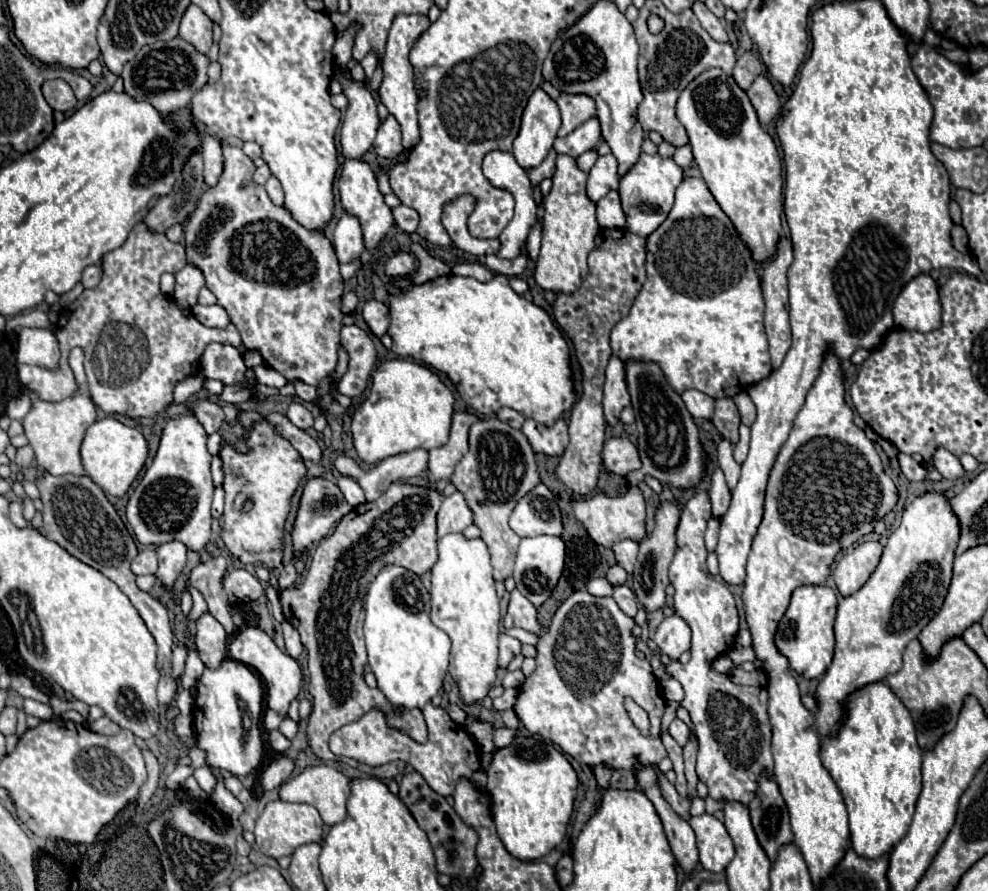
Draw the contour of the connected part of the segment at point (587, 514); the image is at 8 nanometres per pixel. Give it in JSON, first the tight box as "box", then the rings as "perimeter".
{"box":[573,486,647,548],"perimeter":[[[631,486],[629,494],[617,496],[617,498],[607,498],[605,494],[597,494],[593,498],[579,500],[573,504],[573,512],[575,512],[577,520],[587,528],[589,536],[605,548],[611,548],[615,542],[625,540],[625,538],[641,542],[647,536],[647,530],[645,530],[645,498],[643,498],[643,492],[639,490],[639,486]]]}

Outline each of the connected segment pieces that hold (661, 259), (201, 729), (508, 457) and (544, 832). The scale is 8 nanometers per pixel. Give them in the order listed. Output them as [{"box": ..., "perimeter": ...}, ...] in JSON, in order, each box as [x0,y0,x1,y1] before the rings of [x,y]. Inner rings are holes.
[{"box":[611,178,771,398],"perimeter":[[[685,178],[677,192],[675,192],[675,204],[667,216],[667,220],[647,238],[647,280],[641,288],[641,292],[637,294],[631,312],[627,318],[623,318],[615,330],[611,332],[611,348],[613,354],[621,360],[627,358],[639,358],[639,360],[653,360],[659,362],[667,382],[671,382],[673,390],[683,394],[689,388],[701,390],[711,398],[733,398],[735,394],[747,390],[747,386],[761,382],[763,378],[767,378],[771,374],[771,362],[769,362],[769,350],[767,350],[767,336],[765,336],[765,328],[763,328],[763,312],[765,312],[765,302],[761,296],[761,282],[759,282],[759,270],[757,264],[751,258],[751,252],[747,250],[745,242],[739,238],[737,230],[733,228],[731,220],[727,218],[727,214],[719,208],[719,204],[715,202],[713,194],[709,192],[707,184],[703,178]]]},{"box":[193,660,263,778],"perimeter":[[[225,660],[217,670],[205,670],[197,680],[197,696],[193,722],[197,732],[197,744],[207,750],[207,760],[211,766],[219,770],[227,770],[239,778],[249,774],[261,764],[263,742],[259,730],[259,716],[263,702],[263,686],[259,676],[253,674],[251,668],[243,666],[235,660]],[[239,702],[245,702],[245,708],[239,708]],[[243,712],[247,712],[253,720],[249,732],[243,730]]]},{"box":[451,416,539,580],"perimeter":[[[495,416],[493,418],[485,418],[485,420],[477,420],[471,424],[469,430],[469,452],[459,460],[459,464],[455,466],[455,472],[451,474],[451,484],[465,496],[471,512],[473,512],[473,524],[481,530],[481,540],[487,544],[487,550],[491,554],[491,566],[493,566],[493,576],[495,580],[505,580],[511,576],[513,572],[513,564],[515,564],[515,554],[517,554],[517,546],[519,546],[519,536],[509,528],[509,516],[515,508],[515,504],[527,494],[531,492],[537,484],[539,484],[539,472],[537,472],[537,464],[535,464],[535,452],[531,450],[527,438],[523,436],[521,430],[515,430],[511,426],[507,426],[505,422],[499,422]]]},{"box":[485,736,579,860],"perimeter":[[[519,736],[511,746],[493,752],[485,788],[493,800],[497,834],[511,856],[519,860],[539,860],[563,842],[573,814],[577,786],[579,780],[573,766],[545,740]]]}]

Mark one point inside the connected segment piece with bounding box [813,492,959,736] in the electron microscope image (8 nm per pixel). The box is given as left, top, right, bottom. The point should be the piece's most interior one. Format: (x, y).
(873, 626)

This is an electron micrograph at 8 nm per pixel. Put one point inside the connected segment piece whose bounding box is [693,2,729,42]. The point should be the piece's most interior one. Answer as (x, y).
(709, 21)

